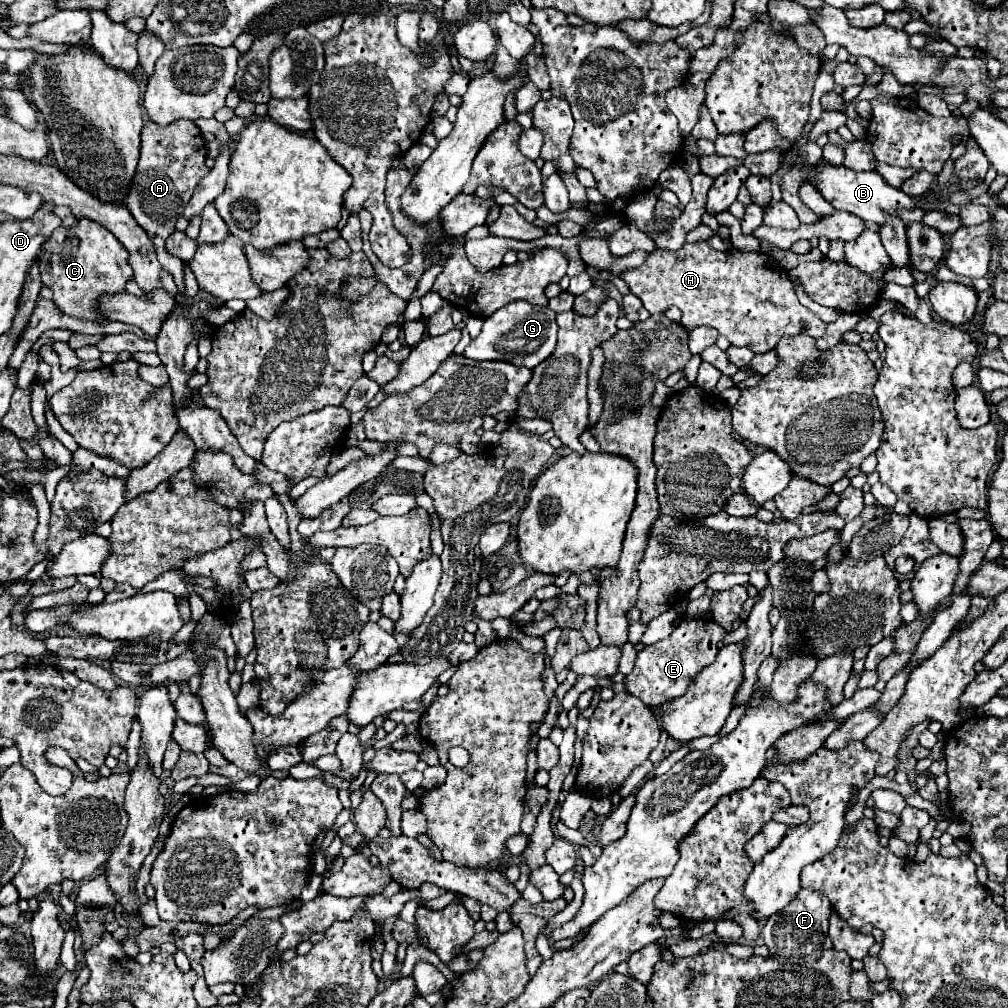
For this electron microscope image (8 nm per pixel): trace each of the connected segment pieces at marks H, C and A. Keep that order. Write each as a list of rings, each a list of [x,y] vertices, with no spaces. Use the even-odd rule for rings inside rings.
[[[701,240],[685,244],[677,252],[655,250],[645,264],[623,272],[621,278],[651,314],[677,306],[683,312],[687,330],[711,326],[733,346],[747,346],[755,354],[773,350],[783,336],[809,334],[819,338],[827,328],[823,320],[799,304],[787,272],[773,256],[763,252],[741,252],[735,248],[717,252]]]
[[[79,220],[79,224],[71,230],[57,228],[55,234],[51,234],[51,242],[47,242],[43,260],[51,262],[51,270],[45,272],[45,268],[41,268],[41,282],[53,290],[53,302],[57,304],[57,308],[61,308],[67,316],[81,318],[81,320],[95,322],[95,324],[109,322],[109,318],[99,308],[101,296],[125,292],[125,284],[133,280],[133,270],[129,266],[129,254],[125,246],[105,226],[99,226],[97,222],[91,222],[91,220]]]
[[[179,120],[179,122],[171,122],[169,126],[147,122],[141,130],[141,158],[139,158],[135,182],[131,184],[131,194],[127,196],[125,202],[125,206],[129,208],[137,224],[151,238],[161,266],[169,274],[173,274],[179,294],[185,292],[183,262],[167,252],[165,240],[175,232],[177,216],[183,214],[183,208],[193,196],[195,186],[209,174],[209,168],[205,166],[205,158],[207,158],[205,140],[201,136],[201,130],[193,122]]]

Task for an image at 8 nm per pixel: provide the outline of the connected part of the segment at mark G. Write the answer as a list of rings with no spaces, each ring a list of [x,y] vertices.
[[[523,300],[511,302],[485,318],[481,334],[475,340],[471,340],[463,356],[473,360],[503,360],[515,366],[535,368],[539,362],[549,358],[555,348],[557,342],[555,316],[557,312],[549,310],[547,306],[533,306]]]

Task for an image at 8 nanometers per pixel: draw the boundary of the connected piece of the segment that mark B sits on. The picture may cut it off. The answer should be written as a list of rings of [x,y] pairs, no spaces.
[[[823,166],[823,170],[817,170],[817,168],[813,170],[811,182],[815,182],[815,186],[819,186],[819,192],[823,194],[823,198],[829,204],[833,204],[835,210],[851,212],[851,214],[855,214],[867,222],[875,222],[879,226],[885,222],[887,216],[899,218],[899,212],[915,210],[915,200],[909,194],[905,194],[903,190],[887,186],[877,172],[855,172],[845,166]]]

